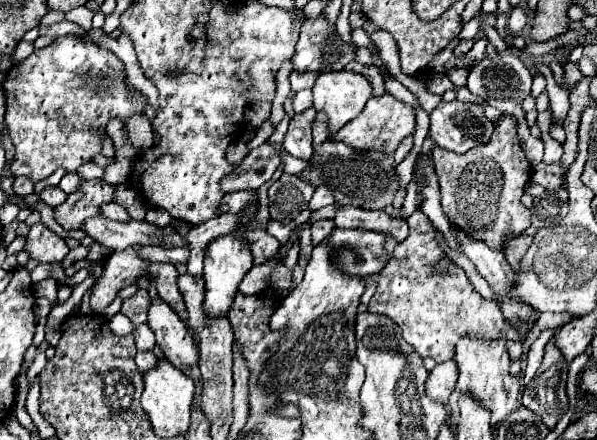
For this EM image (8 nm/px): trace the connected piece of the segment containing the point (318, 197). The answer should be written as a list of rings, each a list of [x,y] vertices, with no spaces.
[[[320,185],[314,191],[312,198],[309,202],[308,208],[311,210],[318,210],[327,205],[332,205],[335,203],[334,196],[329,187],[325,185]]]

